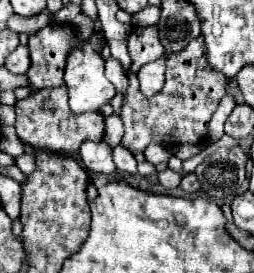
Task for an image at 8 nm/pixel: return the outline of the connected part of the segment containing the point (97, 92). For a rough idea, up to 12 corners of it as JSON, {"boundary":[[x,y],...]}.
{"boundary":[[87,42],[65,66],[71,112],[115,96],[105,60]]}

